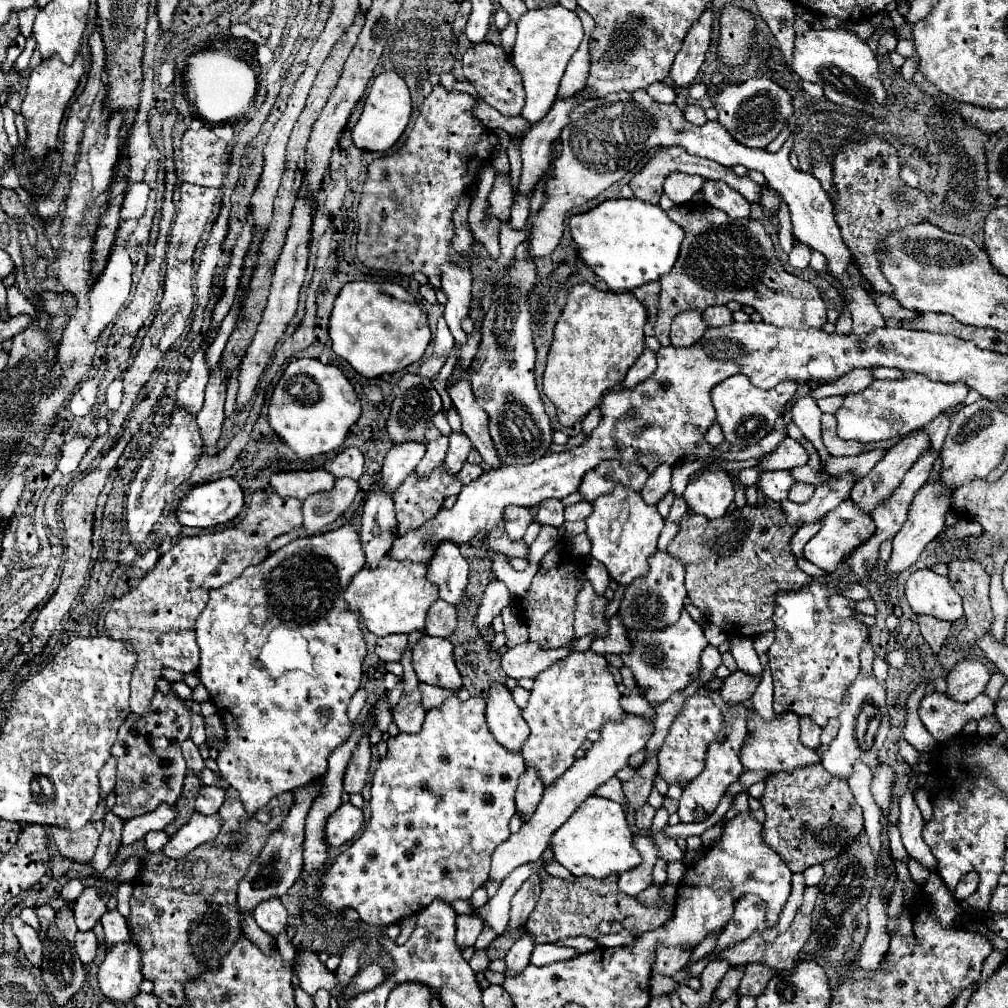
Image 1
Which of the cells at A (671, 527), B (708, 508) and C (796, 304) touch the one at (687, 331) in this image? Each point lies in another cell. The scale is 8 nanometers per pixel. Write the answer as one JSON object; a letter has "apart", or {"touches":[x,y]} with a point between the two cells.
{"A":"apart","B":"apart","C":{"touches":[677,314]}}

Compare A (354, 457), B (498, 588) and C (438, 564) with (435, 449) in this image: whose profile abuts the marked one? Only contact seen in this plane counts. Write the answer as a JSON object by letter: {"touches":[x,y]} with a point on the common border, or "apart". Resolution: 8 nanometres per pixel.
{"A":"apart","B":"apart","C":"apart"}

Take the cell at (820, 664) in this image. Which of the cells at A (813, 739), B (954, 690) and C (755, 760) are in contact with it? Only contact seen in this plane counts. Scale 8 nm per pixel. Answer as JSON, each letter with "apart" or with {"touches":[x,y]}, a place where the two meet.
{"A":{"touches":[811,721]},"B":"apart","C":{"touches":[787,711]}}

